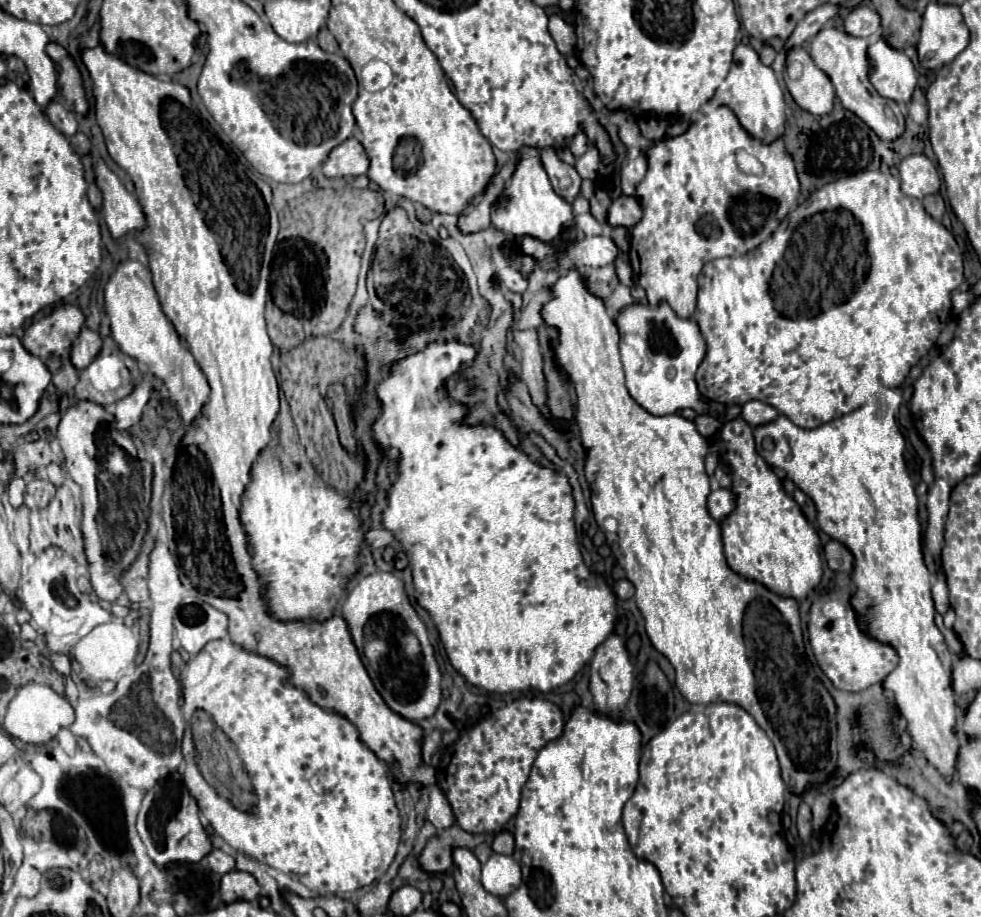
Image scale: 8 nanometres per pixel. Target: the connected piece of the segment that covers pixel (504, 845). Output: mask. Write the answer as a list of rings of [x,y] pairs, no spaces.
[[[501,831],[493,841],[493,851],[503,855],[513,855],[513,835],[509,831]]]

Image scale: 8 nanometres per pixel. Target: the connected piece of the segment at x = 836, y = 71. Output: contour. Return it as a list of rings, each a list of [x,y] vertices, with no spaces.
[[[827,27],[815,35],[809,55],[815,61],[815,65],[821,71],[825,71],[827,77],[831,79],[835,95],[841,101],[841,105],[855,113],[863,123],[867,123],[869,129],[873,129],[881,141],[895,141],[905,133],[905,117],[895,101],[881,97],[871,85],[869,81],[871,59],[867,59],[867,45],[869,43],[861,37],[851,37],[841,29]]]

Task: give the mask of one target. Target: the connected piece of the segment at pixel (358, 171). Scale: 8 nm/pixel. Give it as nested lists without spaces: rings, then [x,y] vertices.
[[[351,135],[343,143],[339,143],[339,147],[333,147],[331,155],[327,155],[327,159],[321,165],[327,177],[345,177],[345,179],[363,175],[367,167],[369,167],[369,159],[357,135]]]

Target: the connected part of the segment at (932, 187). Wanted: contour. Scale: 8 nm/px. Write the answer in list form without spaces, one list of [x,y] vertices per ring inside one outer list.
[[[909,155],[899,163],[901,191],[909,197],[923,199],[941,187],[937,167],[925,155]]]

